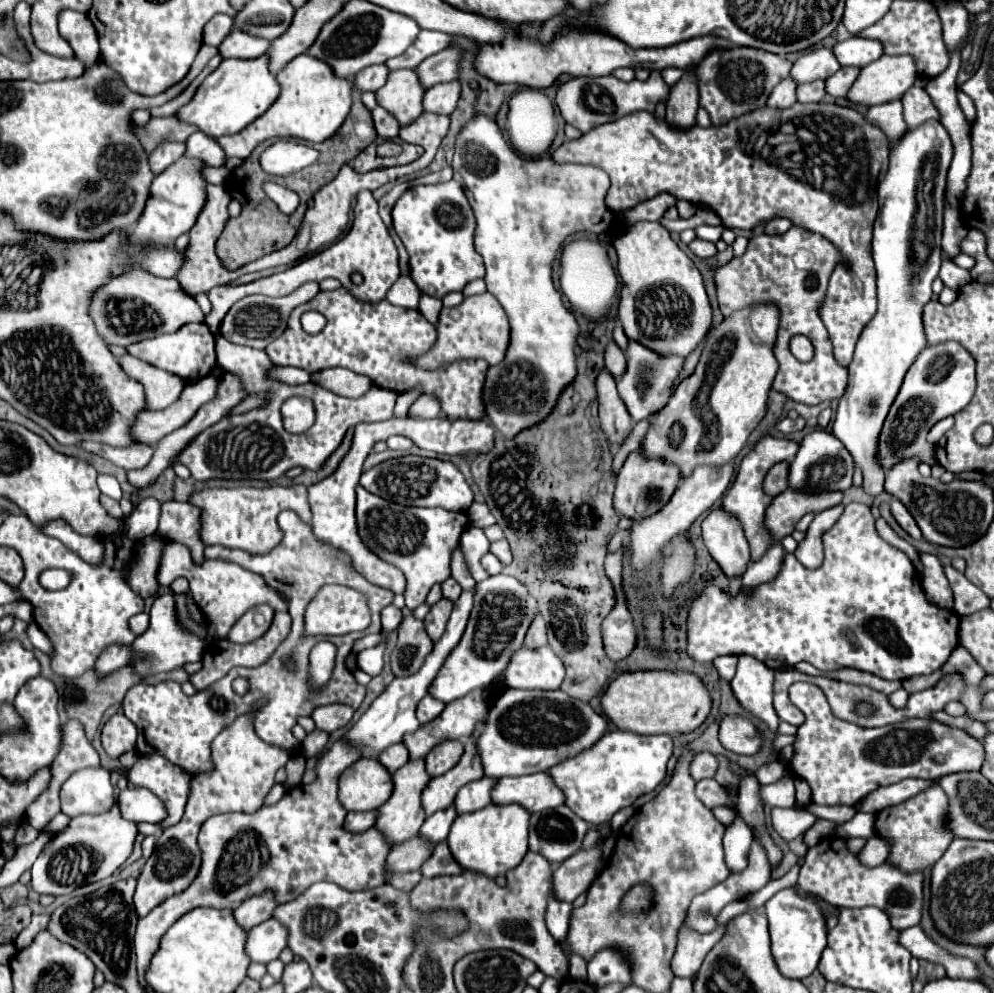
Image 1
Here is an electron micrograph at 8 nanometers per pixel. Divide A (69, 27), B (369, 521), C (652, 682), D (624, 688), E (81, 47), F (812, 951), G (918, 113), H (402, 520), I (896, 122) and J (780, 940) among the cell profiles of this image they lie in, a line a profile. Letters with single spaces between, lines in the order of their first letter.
A E
B H
C D
F J
G
I

